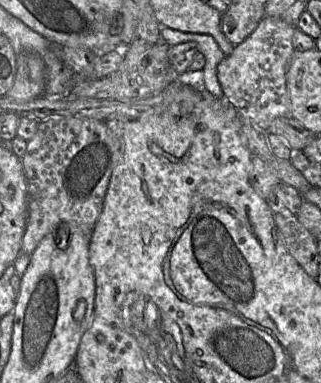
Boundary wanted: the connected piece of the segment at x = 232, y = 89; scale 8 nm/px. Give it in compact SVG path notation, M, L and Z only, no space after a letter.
M265 16L253 33L242 43L236 45L233 52L229 56L225 56L217 66L217 78L224 98L236 108L239 115L249 119L253 125L265 132L276 118L292 117L286 74L295 53L292 39L296 29L297 26Z

